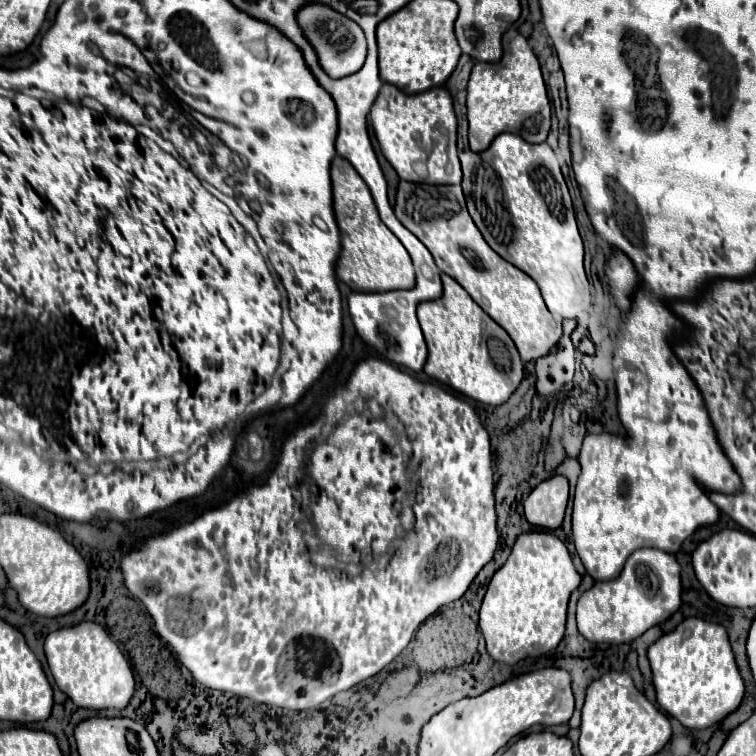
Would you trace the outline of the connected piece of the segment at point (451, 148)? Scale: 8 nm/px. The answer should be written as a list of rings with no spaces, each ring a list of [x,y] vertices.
[[[383,84],[373,108],[371,122],[377,142],[401,180],[419,184],[461,184],[457,158],[457,120],[451,94],[437,86],[421,94],[405,94],[397,86]]]

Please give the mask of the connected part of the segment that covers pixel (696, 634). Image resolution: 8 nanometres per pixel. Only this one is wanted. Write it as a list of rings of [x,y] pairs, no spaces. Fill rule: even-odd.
[[[685,618],[673,632],[663,634],[647,650],[659,706],[685,728],[709,728],[737,710],[745,686],[737,670],[727,630],[701,618]]]

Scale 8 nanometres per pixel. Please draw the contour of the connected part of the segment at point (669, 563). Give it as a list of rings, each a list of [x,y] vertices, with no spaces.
[[[655,548],[635,550],[617,578],[595,582],[591,590],[583,592],[577,604],[579,632],[591,642],[633,642],[651,626],[665,622],[681,606],[679,572],[681,566],[673,554]]]

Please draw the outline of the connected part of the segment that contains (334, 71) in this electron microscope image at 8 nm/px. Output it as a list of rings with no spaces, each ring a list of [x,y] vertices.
[[[309,4],[309,6],[301,8],[301,12],[297,14],[297,20],[299,20],[307,40],[317,50],[319,62],[329,76],[343,78],[343,76],[349,76],[349,74],[357,72],[357,68],[363,66],[365,56],[367,56],[365,34],[353,20],[349,20],[349,18],[337,14],[335,10],[331,10],[327,6],[321,6],[321,4]]]

